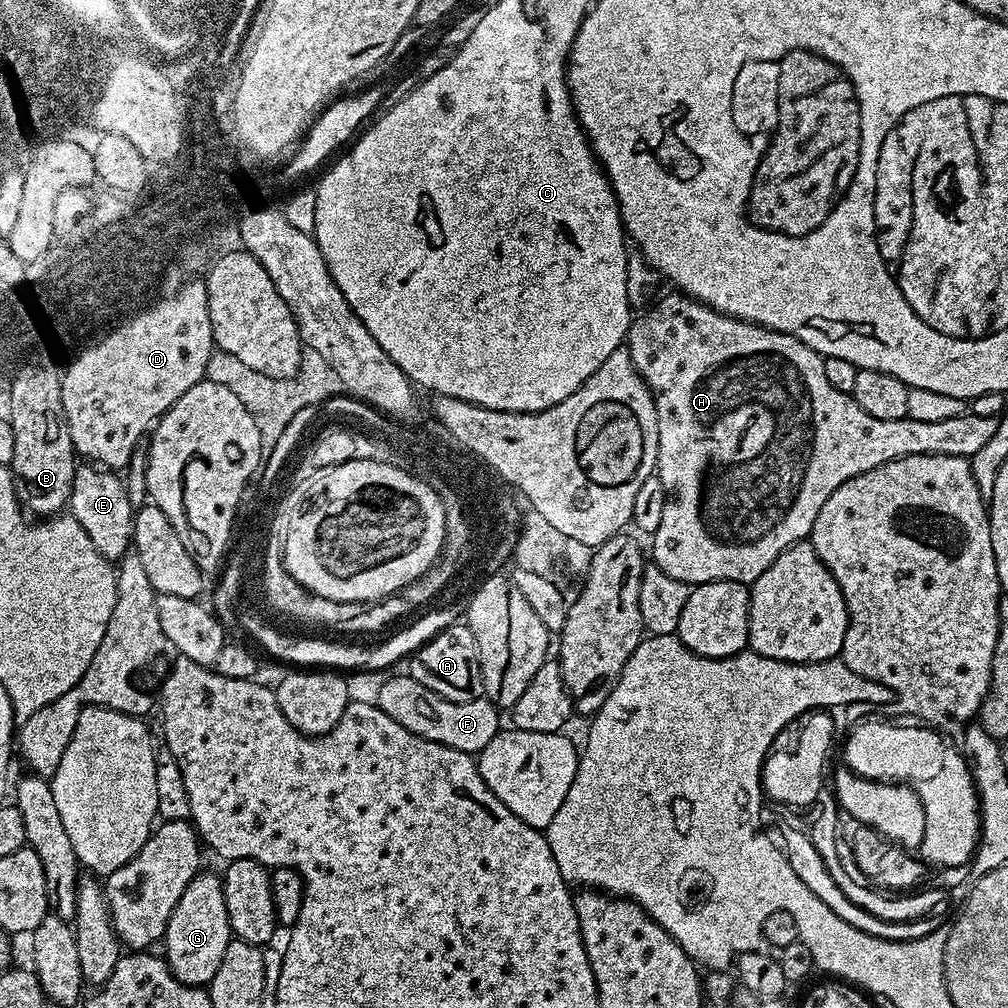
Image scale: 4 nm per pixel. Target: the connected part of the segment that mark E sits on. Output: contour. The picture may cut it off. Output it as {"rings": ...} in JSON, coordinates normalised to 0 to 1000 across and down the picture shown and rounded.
{"rings":[[[79,462],[76,463],[73,470],[73,482],[69,486],[66,507],[85,526],[93,542],[106,556],[117,558],[132,543],[131,523],[135,517],[133,501],[127,493],[127,481],[122,475],[119,476],[114,467],[108,466],[102,462]]]}

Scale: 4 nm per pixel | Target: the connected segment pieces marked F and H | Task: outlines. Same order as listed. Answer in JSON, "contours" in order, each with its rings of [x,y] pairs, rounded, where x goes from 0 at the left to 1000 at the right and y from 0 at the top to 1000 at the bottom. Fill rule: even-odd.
{"contours":[[[[404,669],[379,676],[371,697],[380,706],[387,708],[395,720],[403,720],[407,728],[415,728],[427,736],[435,736],[438,740],[446,740],[465,748],[476,747],[498,722],[497,703],[487,694],[477,692],[466,696],[446,696],[438,692],[438,688],[431,688],[431,685],[419,681],[419,677]]],[[[670,292],[671,294],[659,294],[650,299],[642,308],[636,309],[634,313],[628,316],[627,321],[623,324],[621,334],[621,344],[625,355],[629,359],[629,363],[633,367],[633,371],[643,381],[644,387],[651,400],[651,410],[653,411],[653,454],[651,455],[650,471],[654,472],[657,482],[661,486],[661,502],[657,506],[657,518],[653,518],[653,526],[646,529],[647,548],[645,544],[645,552],[649,555],[650,563],[657,564],[661,569],[665,569],[665,573],[673,573],[679,579],[689,581],[691,579],[703,579],[704,577],[716,577],[717,575],[727,575],[739,581],[745,581],[752,573],[752,569],[756,569],[756,565],[760,565],[760,562],[764,562],[764,558],[768,558],[768,554],[772,554],[772,550],[776,550],[784,542],[801,537],[806,530],[808,522],[808,514],[812,514],[812,506],[815,506],[815,502],[819,502],[819,494],[823,494],[823,490],[827,490],[827,486],[831,486],[831,482],[835,482],[835,478],[843,478],[843,474],[851,474],[851,470],[859,470],[863,466],[867,466],[871,462],[875,462],[884,456],[890,456],[896,452],[922,452],[923,450],[942,450],[943,452],[959,452],[964,453],[970,450],[970,446],[974,446],[974,441],[982,436],[986,427],[990,427],[991,413],[983,413],[977,415],[975,411],[966,411],[963,407],[957,408],[954,413],[937,413],[934,417],[876,417],[875,415],[866,415],[865,412],[859,411],[859,407],[855,407],[855,403],[851,403],[851,399],[845,396],[844,392],[835,387],[827,387],[827,383],[823,383],[823,379],[819,379],[819,363],[817,362],[817,354],[813,350],[809,349],[804,343],[800,343],[800,339],[796,339],[792,335],[788,335],[779,329],[769,329],[763,325],[758,325],[755,321],[745,321],[739,317],[733,317],[727,313],[721,313],[715,310],[710,310],[704,303],[695,302],[694,299],[687,297],[685,294],[678,292]]]]}

